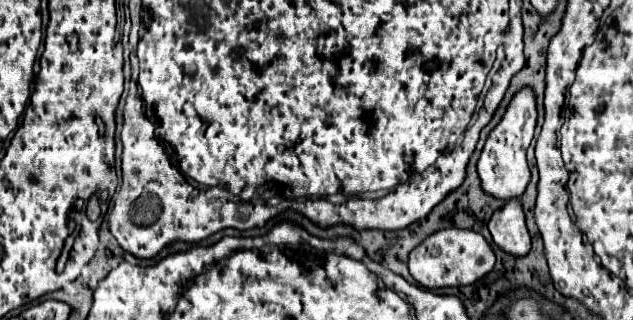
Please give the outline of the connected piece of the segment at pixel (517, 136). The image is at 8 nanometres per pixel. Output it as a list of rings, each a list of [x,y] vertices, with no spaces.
[[[524,86],[512,96],[502,120],[490,132],[486,146],[482,150],[482,156],[478,160],[478,174],[482,180],[482,188],[490,196],[510,200],[510,198],[524,194],[524,190],[530,182],[530,168],[526,162],[526,150],[534,138],[536,118],[538,118],[536,94],[534,94],[532,86]]]

